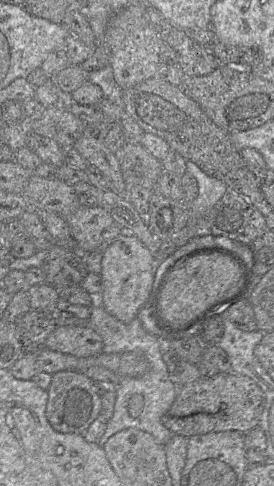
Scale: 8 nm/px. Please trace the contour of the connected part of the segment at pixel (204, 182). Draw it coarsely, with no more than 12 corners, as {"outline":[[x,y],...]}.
{"outline":[[191,161],[186,168],[198,183],[192,216],[205,215],[227,191],[223,181]]}

